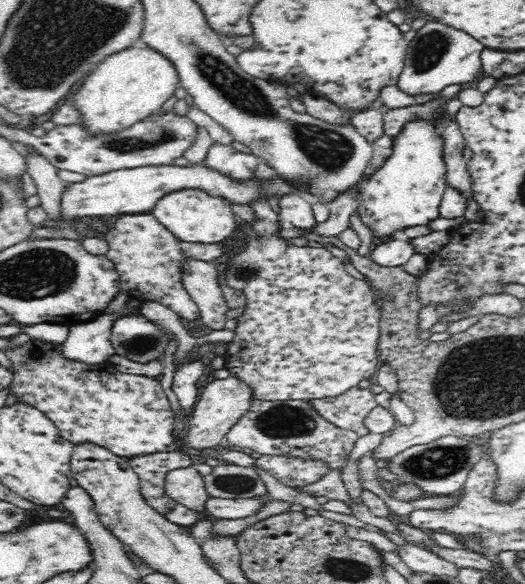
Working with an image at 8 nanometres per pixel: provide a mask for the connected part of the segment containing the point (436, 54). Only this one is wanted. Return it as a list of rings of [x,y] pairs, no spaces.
[[[438,20],[426,22],[416,30],[409,49],[402,74],[399,76],[397,87],[412,95],[438,94],[449,85],[476,83],[483,74],[481,54],[486,49],[474,36],[462,30],[448,26]]]

